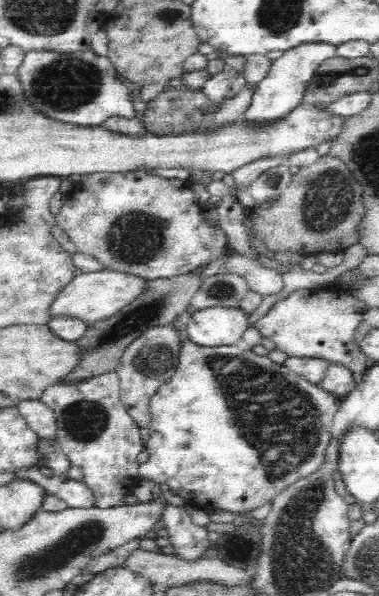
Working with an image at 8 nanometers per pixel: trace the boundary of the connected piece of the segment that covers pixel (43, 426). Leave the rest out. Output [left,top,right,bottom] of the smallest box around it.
[16,399,56,442]

